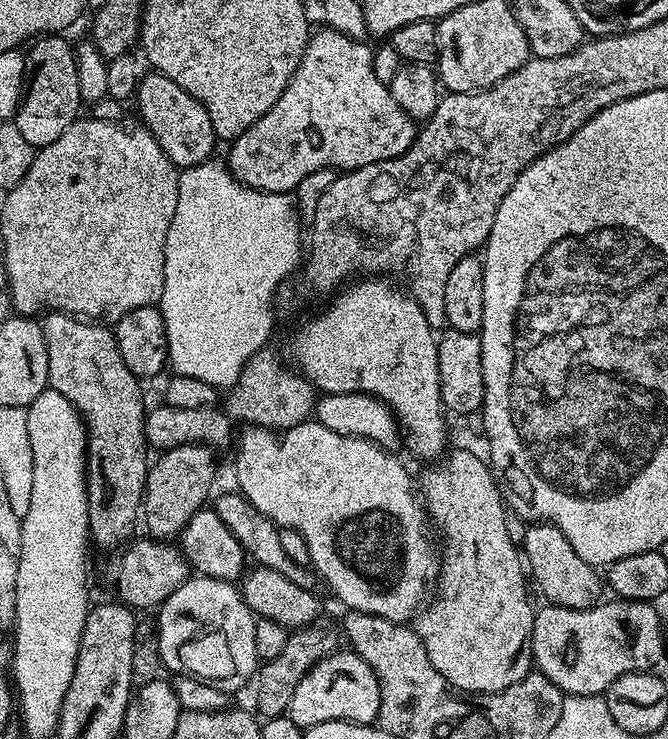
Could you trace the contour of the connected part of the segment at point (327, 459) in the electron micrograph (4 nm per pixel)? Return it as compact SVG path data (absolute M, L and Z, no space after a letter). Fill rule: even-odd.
M309 418L304 423L286 428L273 430L271 428L258 428L248 426L243 429L245 432L238 436L240 449L236 452L236 484L235 487L246 497L246 499L266 518L270 518L280 528L298 530L308 547L308 559L317 577L341 600L345 609L354 612L365 612L381 616L387 620L397 622L408 622L415 617L425 603L430 592L430 585L438 575L438 552L432 549L428 541L428 532L424 529L426 524L426 512L422 507L422 501L418 495L417 485L414 483L414 476L411 476L398 461L392 457L379 444L373 444L370 440L360 440L357 436L343 436L334 434L334 430L326 430L326 426L319 424L316 419Z

